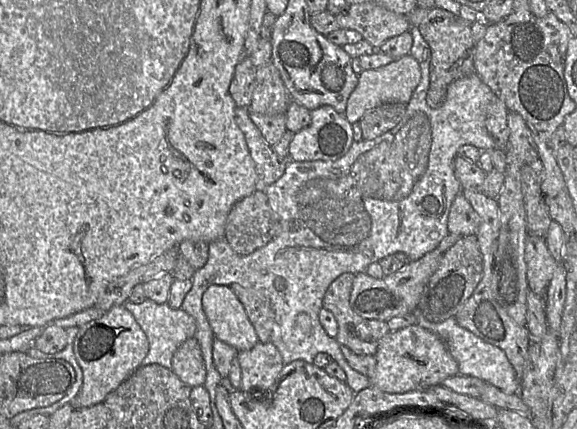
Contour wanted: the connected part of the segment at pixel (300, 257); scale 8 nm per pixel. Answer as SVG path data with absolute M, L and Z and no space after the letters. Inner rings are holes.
M411 27L409 32L413 37L410 55L420 63L422 76L406 104L403 119L393 129L375 139L354 142L348 152L337 160L300 162L286 159L284 174L267 186L264 192L270 208L278 218L294 221L294 230L279 234L248 255L235 253L223 237L212 241L208 243L206 264L196 270L192 277L200 279L203 291L211 285L234 284L266 290L275 313L270 342L279 350L284 364L297 360L312 363L317 354L326 353L345 371L345 383L355 393L370 387L370 378L348 366L344 346L330 337L319 321L319 312L323 308L323 298L329 285L344 273L365 273L371 264L387 255L402 252L414 261L437 248L449 234L447 224L451 205L463 188L453 168L459 148L473 145L481 151L498 149L486 127L488 111L494 100L494 93L489 86L474 72L448 86L446 98L439 108L429 107L426 95L430 84L431 51L417 27Z

